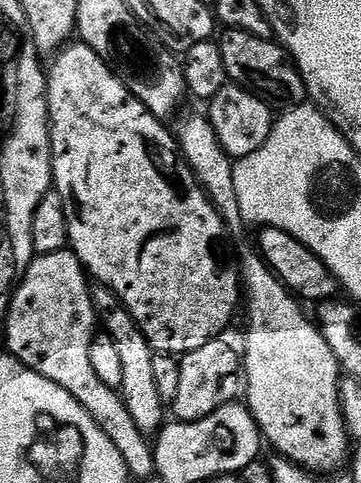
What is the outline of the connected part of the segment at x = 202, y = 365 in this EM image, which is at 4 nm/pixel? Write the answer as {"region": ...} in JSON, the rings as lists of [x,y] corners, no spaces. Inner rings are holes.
{"region":[[[213,340],[202,344],[194,352],[179,359],[182,381],[178,383],[178,396],[171,403],[172,410],[181,422],[197,422],[210,416],[223,406],[235,403],[242,394],[242,358],[230,343],[225,340]]]}

